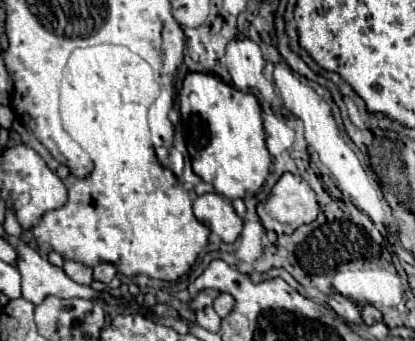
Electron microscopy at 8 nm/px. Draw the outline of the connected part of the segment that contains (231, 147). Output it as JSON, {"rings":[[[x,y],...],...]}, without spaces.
{"rings":[[[188,73],[180,89],[180,117],[192,169],[202,181],[212,183],[218,195],[242,199],[264,185],[272,159],[264,143],[260,105],[252,93],[232,89],[216,75]]]}

